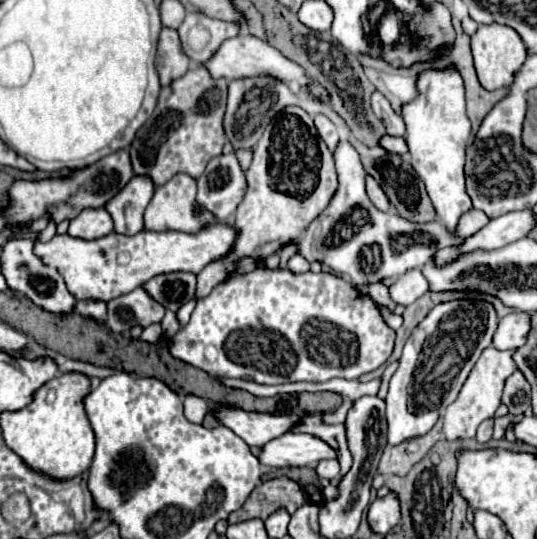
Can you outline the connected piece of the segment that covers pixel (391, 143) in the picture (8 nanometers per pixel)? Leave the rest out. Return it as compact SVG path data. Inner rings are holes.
M384 137L382 139L382 147L390 153L398 153L398 155L404 155L408 153L408 145L402 137Z

